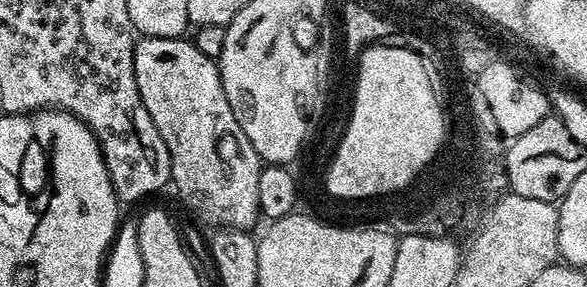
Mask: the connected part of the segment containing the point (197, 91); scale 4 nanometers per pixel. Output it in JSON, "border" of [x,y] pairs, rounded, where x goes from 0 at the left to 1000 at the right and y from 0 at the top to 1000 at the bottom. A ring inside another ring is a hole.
{"border":[[[242,125],[228,153],[228,247],[232,307],[239,307],[239,348],[245,348],[245,376],[252,376],[252,404],[259,404],[266,460],[273,460],[286,516],[293,648],[303,659],[305,683],[348,770],[366,774],[371,794],[419,801],[433,770],[441,770],[443,599],[450,568],[436,516],[429,516],[422,474],[416,474],[409,432],[402,432],[402,404],[395,404],[388,334],[382,334],[373,220],[348,195],[348,181],[341,181],[341,167],[334,167],[329,143],[315,129]]]}

